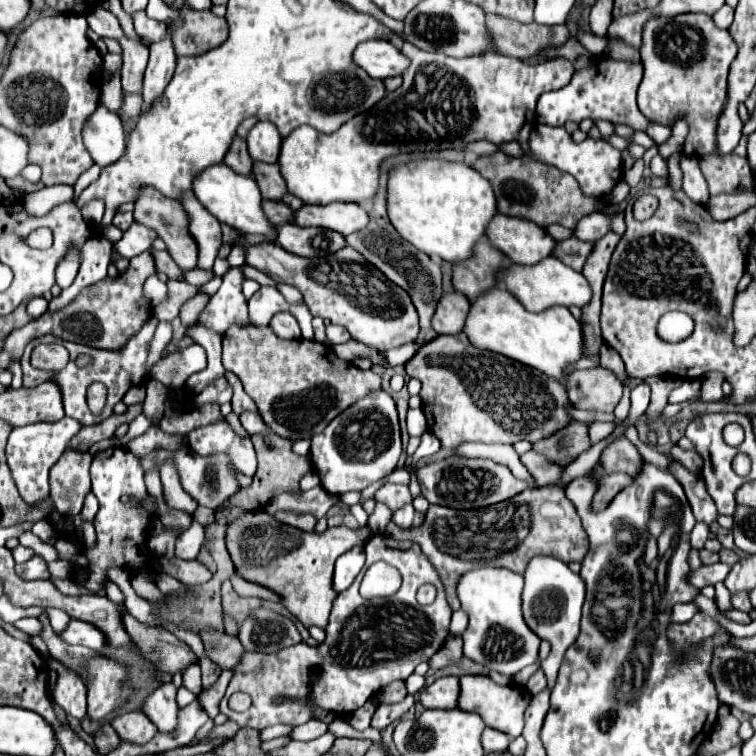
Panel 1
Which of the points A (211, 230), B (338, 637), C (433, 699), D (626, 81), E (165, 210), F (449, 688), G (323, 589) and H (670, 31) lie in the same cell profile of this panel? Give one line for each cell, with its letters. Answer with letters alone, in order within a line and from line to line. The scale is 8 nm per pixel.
A
B
C F
D
E
G
H

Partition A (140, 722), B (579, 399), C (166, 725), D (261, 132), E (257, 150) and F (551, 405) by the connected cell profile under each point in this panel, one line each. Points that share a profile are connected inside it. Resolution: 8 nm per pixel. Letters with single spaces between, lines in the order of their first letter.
A
B
C
D E
F

